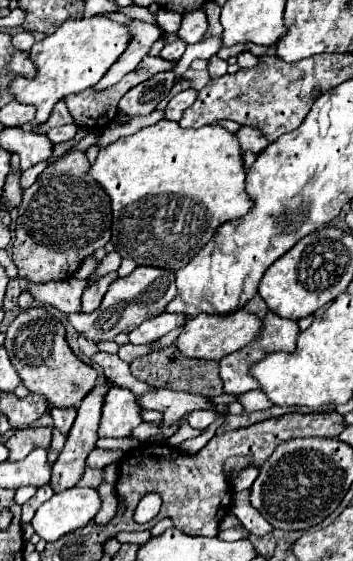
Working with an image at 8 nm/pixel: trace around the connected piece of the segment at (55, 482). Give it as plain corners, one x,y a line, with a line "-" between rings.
102,378
100,384
94,386
94,390
90,394
86,394
86,398
82,400
80,408
78,408
78,416
76,416
76,422
68,434
68,440
66,440
66,446
64,450
60,452
56,464
52,466
52,478
50,478
50,486
54,492
62,492
62,490
68,490
72,488
84,474
84,460
86,456
92,452
92,448
96,446
96,440
98,440
98,424
100,424
100,414
102,414
102,404
104,404
104,398
110,390
112,382
108,378

